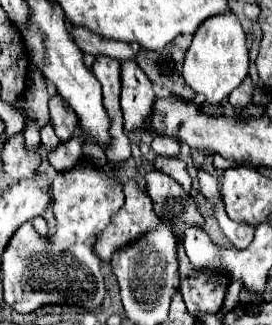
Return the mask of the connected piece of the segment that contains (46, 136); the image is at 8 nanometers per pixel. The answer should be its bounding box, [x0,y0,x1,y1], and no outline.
[41,125,59,151]

